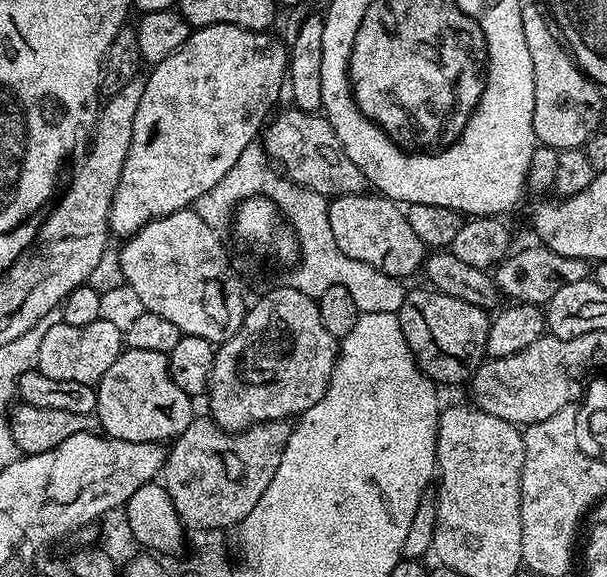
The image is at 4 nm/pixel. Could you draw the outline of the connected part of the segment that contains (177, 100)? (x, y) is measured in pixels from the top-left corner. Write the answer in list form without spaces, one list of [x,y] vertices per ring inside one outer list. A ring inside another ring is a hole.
[[[222,23],[192,30],[185,45],[181,45],[181,49],[169,53],[169,57],[165,57],[165,61],[156,63],[150,68],[151,76],[146,76],[145,93],[141,93],[141,105],[137,105],[137,113],[133,117],[133,139],[129,141],[129,153],[125,157],[125,165],[121,165],[121,177],[115,186],[113,201],[109,209],[107,225],[112,236],[133,236],[153,219],[160,219],[169,213],[188,210],[203,193],[209,192],[225,177],[225,173],[236,164],[237,157],[244,152],[247,146],[256,142],[257,136],[264,130],[265,124],[272,114],[271,106],[278,101],[282,91],[284,94],[288,54],[289,51],[284,40],[282,43],[281,40],[274,39],[267,31],[250,31],[232,23]]]

